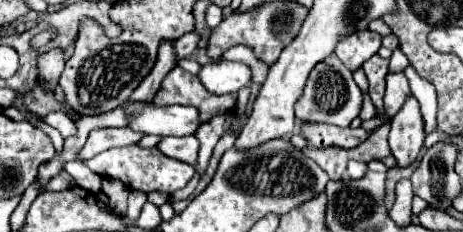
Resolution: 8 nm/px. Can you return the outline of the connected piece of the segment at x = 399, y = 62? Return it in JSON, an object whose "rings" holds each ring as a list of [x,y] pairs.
{"rings":[[[396,48],[396,50],[392,52],[392,58],[390,58],[390,72],[394,72],[394,70],[396,70],[396,72],[402,72],[406,66],[408,66],[408,58],[404,56],[402,50]]]}

